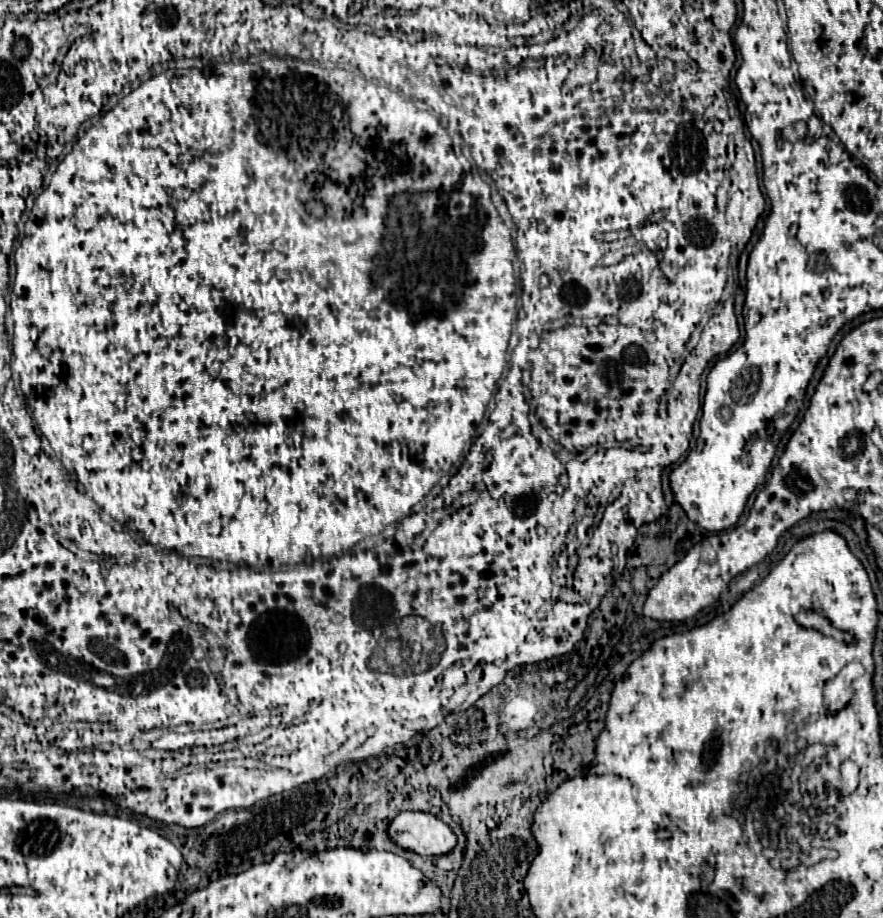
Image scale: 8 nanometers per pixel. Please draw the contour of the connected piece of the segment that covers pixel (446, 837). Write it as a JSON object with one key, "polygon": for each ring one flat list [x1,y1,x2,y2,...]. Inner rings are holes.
{"polygon":[[420,811,398,813,388,825,388,837,418,855,444,855,456,845,456,835,438,817]]}

